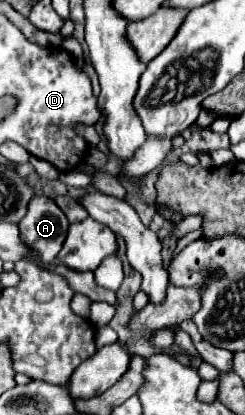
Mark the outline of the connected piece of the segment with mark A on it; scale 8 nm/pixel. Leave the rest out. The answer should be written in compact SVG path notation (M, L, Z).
M34 196L26 216L18 222L18 228L24 244L28 244L44 262L52 262L62 250L70 222L52 198Z

